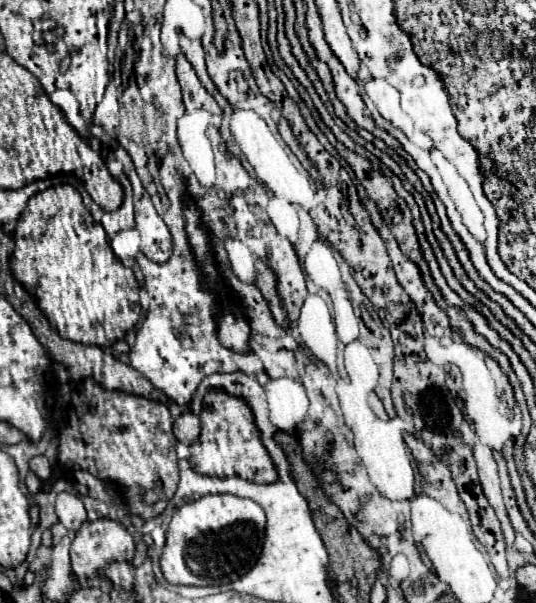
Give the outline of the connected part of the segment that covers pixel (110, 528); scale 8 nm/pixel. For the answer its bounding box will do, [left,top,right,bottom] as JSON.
[71,519,135,579]

